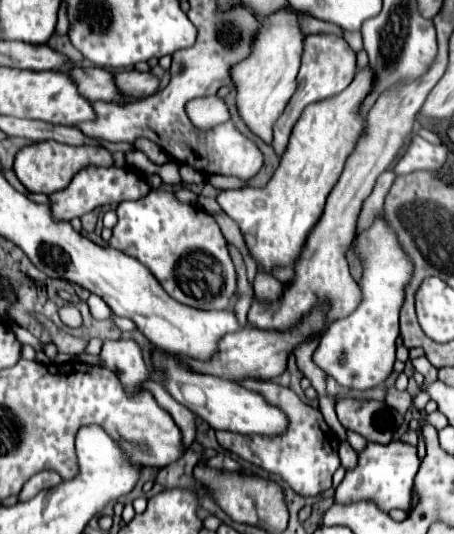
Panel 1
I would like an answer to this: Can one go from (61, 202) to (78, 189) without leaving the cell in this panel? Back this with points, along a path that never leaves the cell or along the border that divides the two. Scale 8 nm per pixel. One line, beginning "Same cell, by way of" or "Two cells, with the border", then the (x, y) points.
Same cell, by way of (68, 193)

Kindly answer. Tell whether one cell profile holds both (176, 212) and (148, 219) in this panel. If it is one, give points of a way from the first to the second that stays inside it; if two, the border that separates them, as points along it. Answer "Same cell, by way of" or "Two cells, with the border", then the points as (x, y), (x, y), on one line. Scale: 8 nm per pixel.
Same cell, by way of (153, 202)

